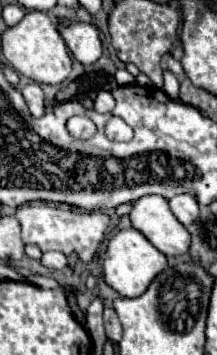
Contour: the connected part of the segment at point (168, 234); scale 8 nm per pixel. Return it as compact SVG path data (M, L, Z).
M146 195L144 199L138 199L132 203L132 211L128 213L130 223L136 231L140 231L160 253L164 255L182 255L190 247L190 235L186 227L172 215L168 201L160 195Z

